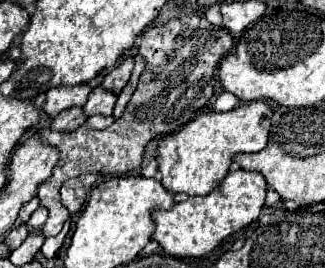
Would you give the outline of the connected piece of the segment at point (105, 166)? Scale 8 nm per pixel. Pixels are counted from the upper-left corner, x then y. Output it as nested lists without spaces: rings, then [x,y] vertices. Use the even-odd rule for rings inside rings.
[[[179,16],[161,26],[147,28],[141,36],[139,54],[145,58],[145,70],[139,84],[123,112],[109,128],[89,130],[79,126],[75,132],[53,132],[43,128],[37,132],[41,142],[47,142],[59,150],[59,160],[53,168],[53,176],[37,186],[37,198],[49,210],[49,218],[43,226],[45,236],[57,236],[69,218],[69,210],[61,204],[59,188],[65,180],[85,174],[101,172],[105,176],[123,176],[125,172],[137,170],[143,162],[145,146],[159,136],[169,136],[181,130],[191,114],[201,110],[213,96],[217,84],[219,62],[235,46],[233,36],[223,26],[213,26],[205,16]]]

